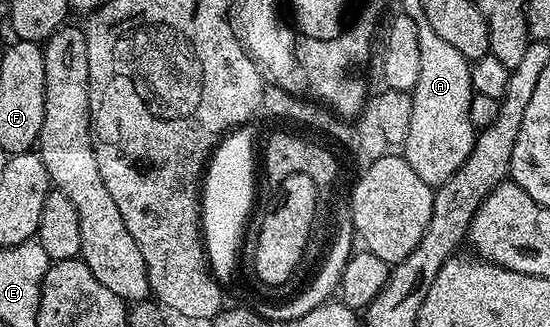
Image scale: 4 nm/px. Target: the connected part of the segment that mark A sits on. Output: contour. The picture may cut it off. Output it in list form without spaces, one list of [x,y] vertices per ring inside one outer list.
[[[425,22],[419,24],[417,54],[417,82],[410,91],[413,114],[410,115],[409,134],[405,134],[405,142],[401,145],[401,155],[413,166],[417,178],[438,186],[467,161],[474,148],[477,129],[471,121],[471,99],[477,93],[471,84],[469,61]]]

